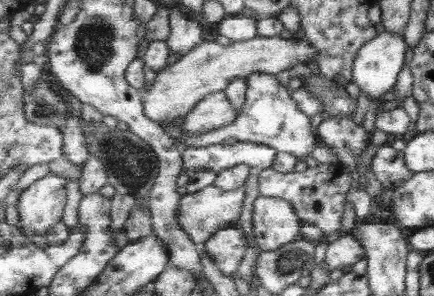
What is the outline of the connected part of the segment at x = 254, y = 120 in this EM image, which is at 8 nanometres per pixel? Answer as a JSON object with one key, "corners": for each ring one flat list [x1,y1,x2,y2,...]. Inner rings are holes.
{"corners":[[255,72,245,78,248,83,246,102,233,123,219,127,216,131,203,133,188,133,182,129,182,124,171,124,171,121,162,121,160,124,165,125,163,129,172,135,177,145,182,149,234,141,251,141,270,145,277,151,285,153,286,156,298,157,299,159,307,157,307,155,311,156,311,151,317,147,319,137,317,133,313,133,310,117,298,108,290,91,281,85,281,81,277,79,276,75,270,73]]}

